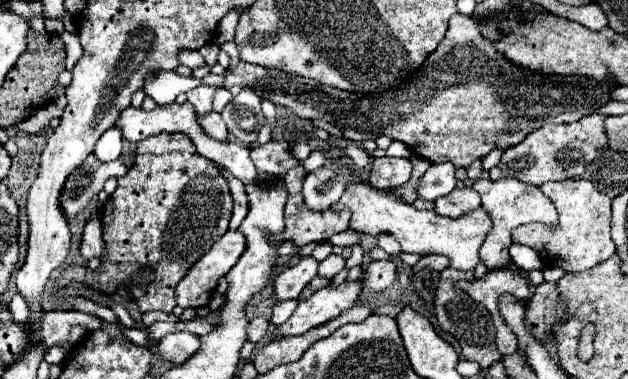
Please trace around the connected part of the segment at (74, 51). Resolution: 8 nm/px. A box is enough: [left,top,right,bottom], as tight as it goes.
[59,31,83,69]

